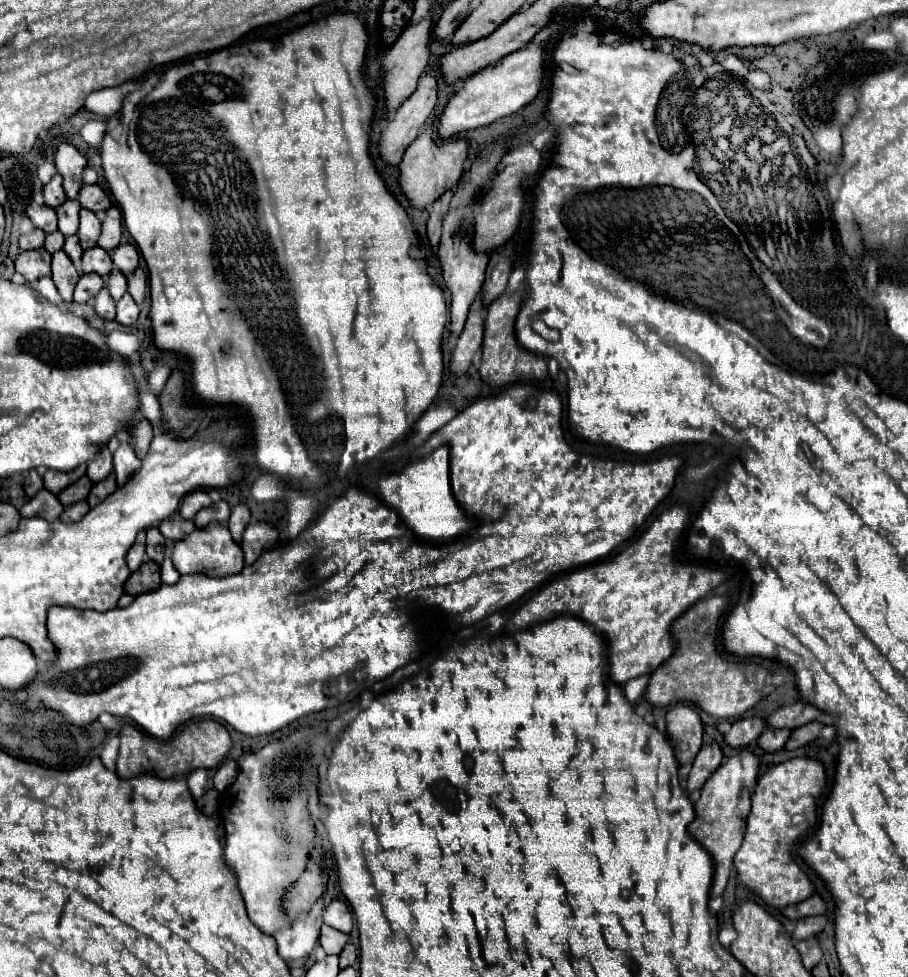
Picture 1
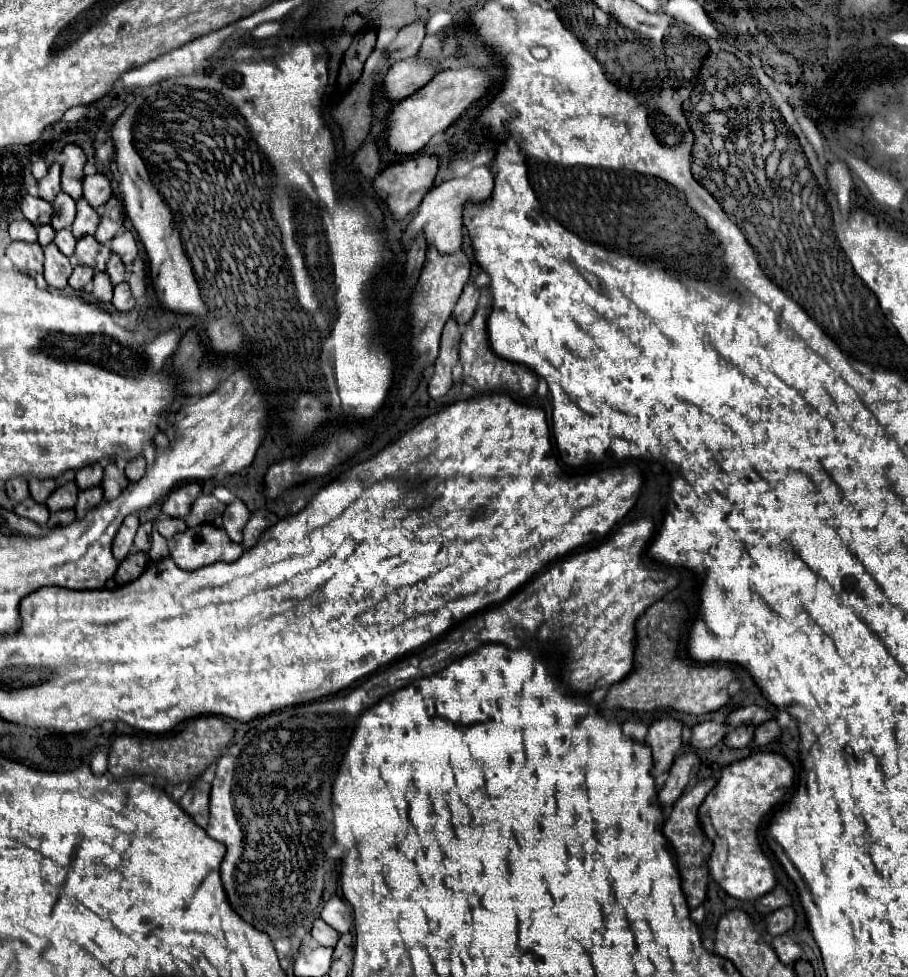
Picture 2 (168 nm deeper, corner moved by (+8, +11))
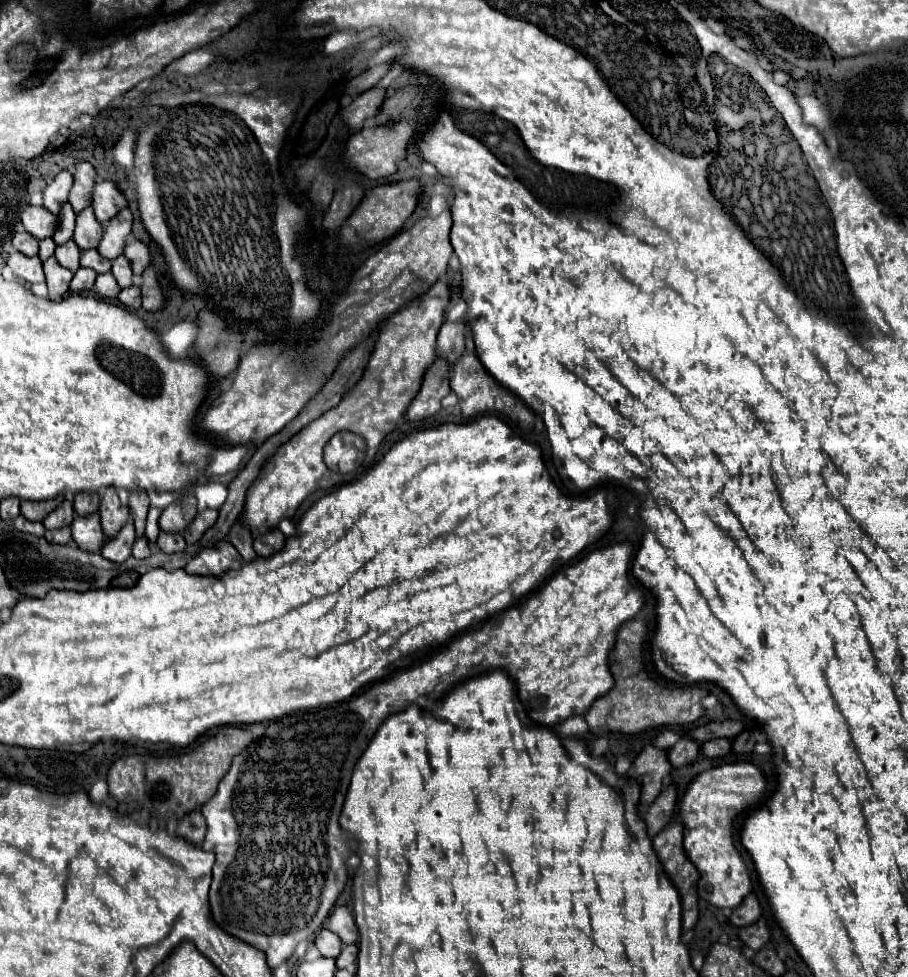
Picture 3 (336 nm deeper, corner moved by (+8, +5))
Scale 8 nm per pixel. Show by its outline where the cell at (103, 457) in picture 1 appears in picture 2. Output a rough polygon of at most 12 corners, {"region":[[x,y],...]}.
{"region":[[101,464],[77,470],[75,484],[91,488],[103,480]]}

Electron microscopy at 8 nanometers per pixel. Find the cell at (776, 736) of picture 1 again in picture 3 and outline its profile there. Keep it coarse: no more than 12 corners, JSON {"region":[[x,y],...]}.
{"region":[[715,738],[701,746],[709,758],[727,756],[731,752],[729,738]]}

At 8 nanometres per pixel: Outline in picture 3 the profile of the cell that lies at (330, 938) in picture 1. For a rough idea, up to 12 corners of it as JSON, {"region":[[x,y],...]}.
{"region":[[331,930],[317,932],[315,946],[323,956],[337,958],[343,942]]}

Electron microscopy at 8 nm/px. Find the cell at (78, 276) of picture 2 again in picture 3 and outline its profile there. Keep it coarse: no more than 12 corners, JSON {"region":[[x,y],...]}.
{"region":[[79,268],[71,280],[71,292],[91,290],[97,274]]}

